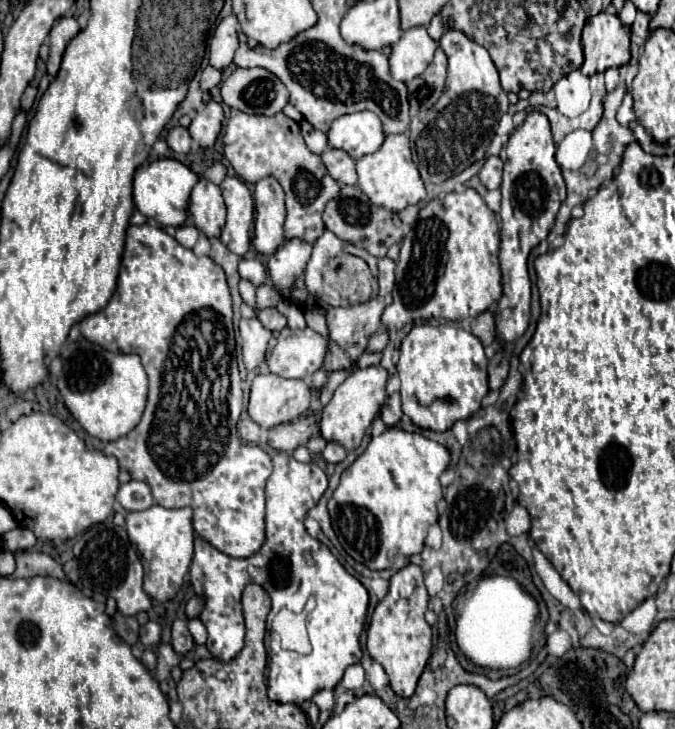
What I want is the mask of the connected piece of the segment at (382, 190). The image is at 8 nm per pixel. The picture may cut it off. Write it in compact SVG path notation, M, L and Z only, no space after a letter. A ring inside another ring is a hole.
M388 134L378 152L362 156L356 162L356 174L358 174L358 188L372 200L372 204L384 206L390 212L400 212L406 206L418 204L420 200L426 198L420 174L412 164L412 154L406 134Z

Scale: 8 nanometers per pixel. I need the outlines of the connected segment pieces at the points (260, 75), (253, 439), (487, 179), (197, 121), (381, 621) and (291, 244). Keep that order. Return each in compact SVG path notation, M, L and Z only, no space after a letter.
M236 68L220 92L230 108L246 114L274 116L288 104L288 90L264 68Z
M244 416L244 418L238 422L238 434L240 434L240 438L242 438L244 442L258 444L260 432L262 432L262 428L260 428L254 420L250 420L248 416Z
M488 156L480 168L480 180L488 190L496 190L502 184L502 160L500 156Z
M212 100L204 106L202 112L196 114L196 118L188 126L188 130L190 130L192 138L200 142L202 148L210 148L210 146L214 146L214 140L218 138L218 132L222 128L222 120L224 120L222 106Z
M408 564L390 578L390 590L386 598L376 606L368 626L368 654L390 676L392 690L410 698L416 690L416 682L432 652L432 628L424 620L428 610L428 592L424 586L424 572L416 564Z
M286 240L268 262L268 274L276 288L290 290L304 272L312 254L312 246L302 240Z

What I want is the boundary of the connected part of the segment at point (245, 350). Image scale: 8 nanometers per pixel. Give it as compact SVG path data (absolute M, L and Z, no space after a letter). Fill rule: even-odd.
M256 318L240 320L240 336L242 336L242 358L246 370L258 368L260 362L264 362L264 352L268 346L268 340L272 338L272 332L266 330Z

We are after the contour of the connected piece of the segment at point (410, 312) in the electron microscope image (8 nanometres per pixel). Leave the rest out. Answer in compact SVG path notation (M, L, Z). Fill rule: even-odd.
M466 188L464 192L450 192L428 202L428 206L420 210L416 224L402 240L400 258L396 262L396 284L392 292L394 300L384 308L382 314L384 328L396 332L406 322L414 322L420 318L446 318L458 322L460 318L474 318L486 312L490 304L498 302L502 296L498 250L500 230L496 214L486 206L482 196L474 188Z

